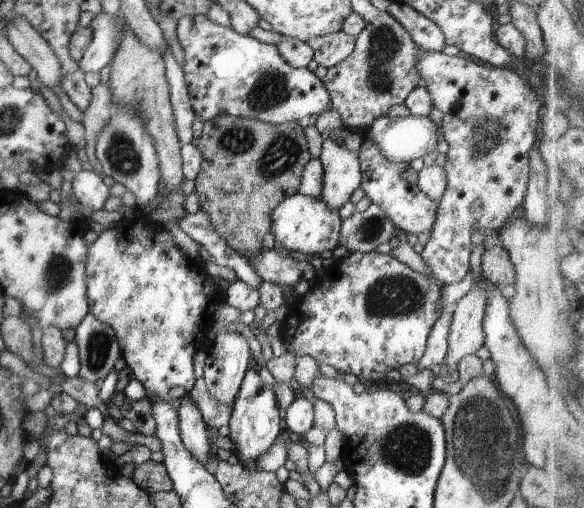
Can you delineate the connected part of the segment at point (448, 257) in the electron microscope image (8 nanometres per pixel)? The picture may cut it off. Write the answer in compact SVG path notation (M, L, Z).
M421 49L421 54L419 54L419 58L417 58L417 70L419 70L419 76L421 76L423 83L426 85L427 90L429 90L429 94L431 94L434 106L443 112L440 130L450 146L446 153L446 163L443 166L445 174L447 175L446 189L441 200L438 202L439 208L437 208L435 224L433 224L433 228L431 228L430 239L424 246L420 255L431 268L431 272L433 272L439 284L457 284L469 274L469 256L473 249L471 234L477 231L484 233L498 232L505 226L505 222L507 222L512 215L520 212L528 188L529 150L531 150L531 146L540 139L541 134L554 123L554 119L548 111L548 100L543 98L542 91L534 88L526 75L522 74L519 70L491 66L490 64L475 61L473 58L465 56L464 54L449 56L442 52L425 52L423 49Z

